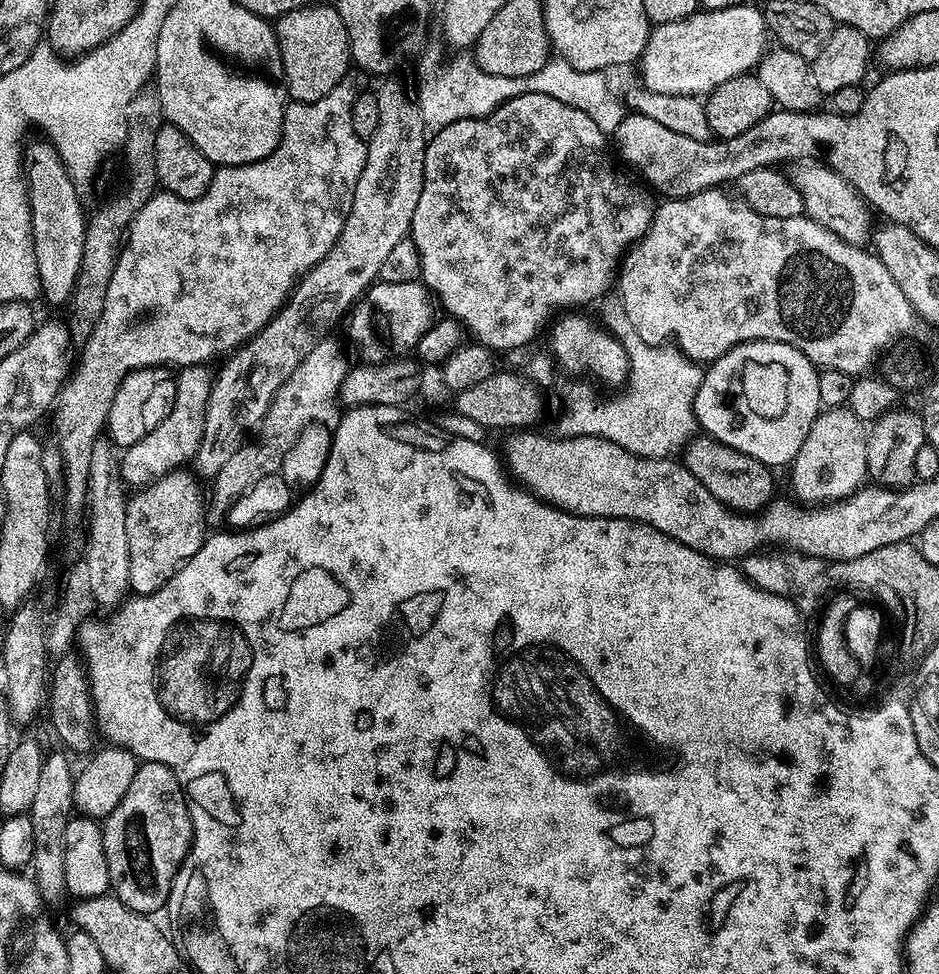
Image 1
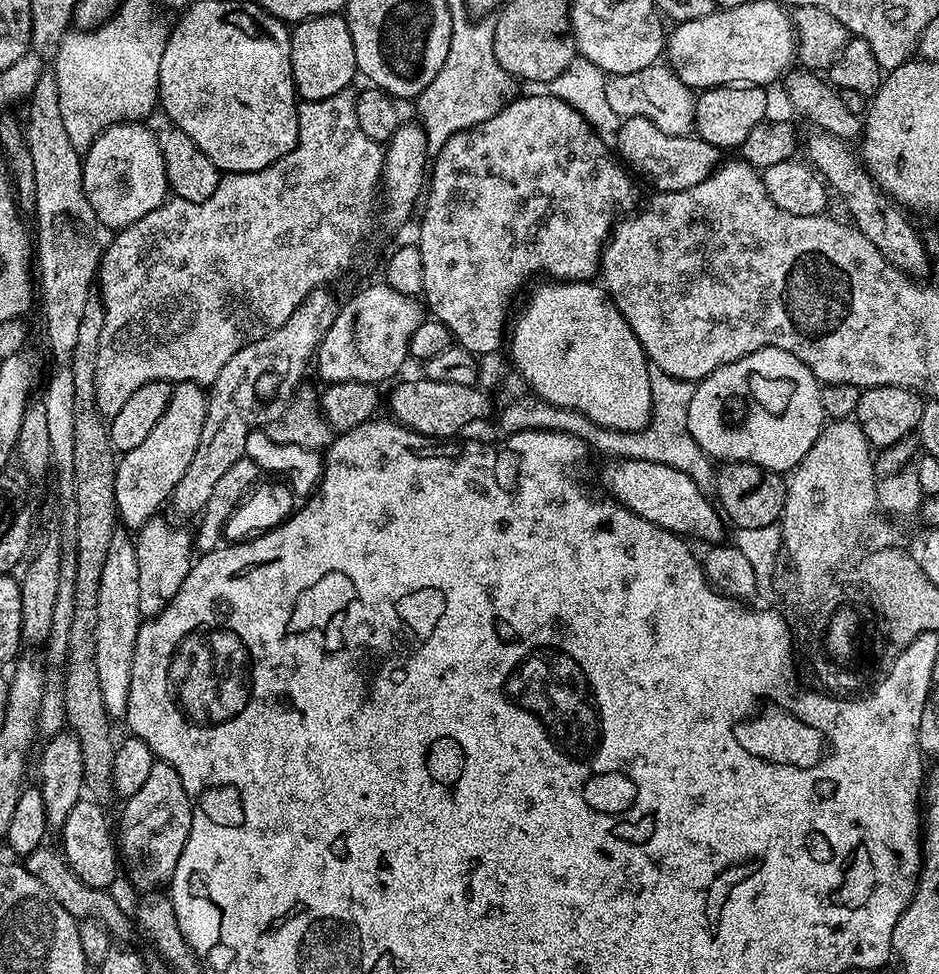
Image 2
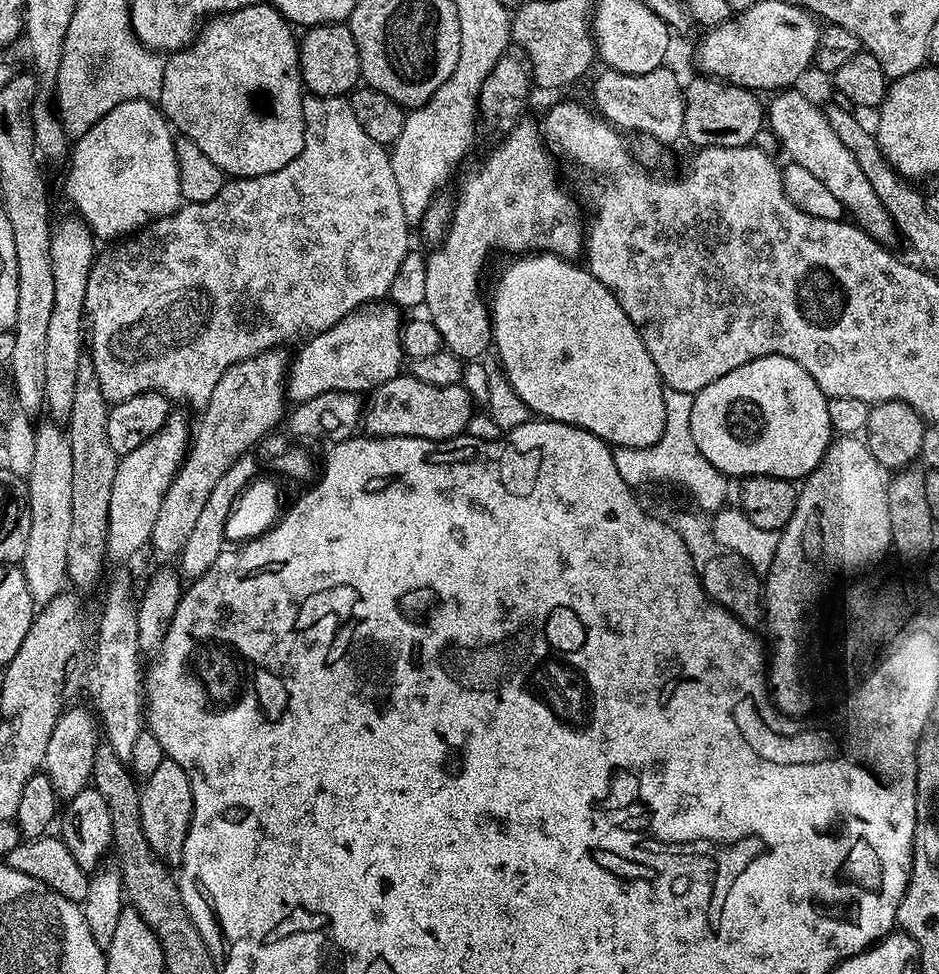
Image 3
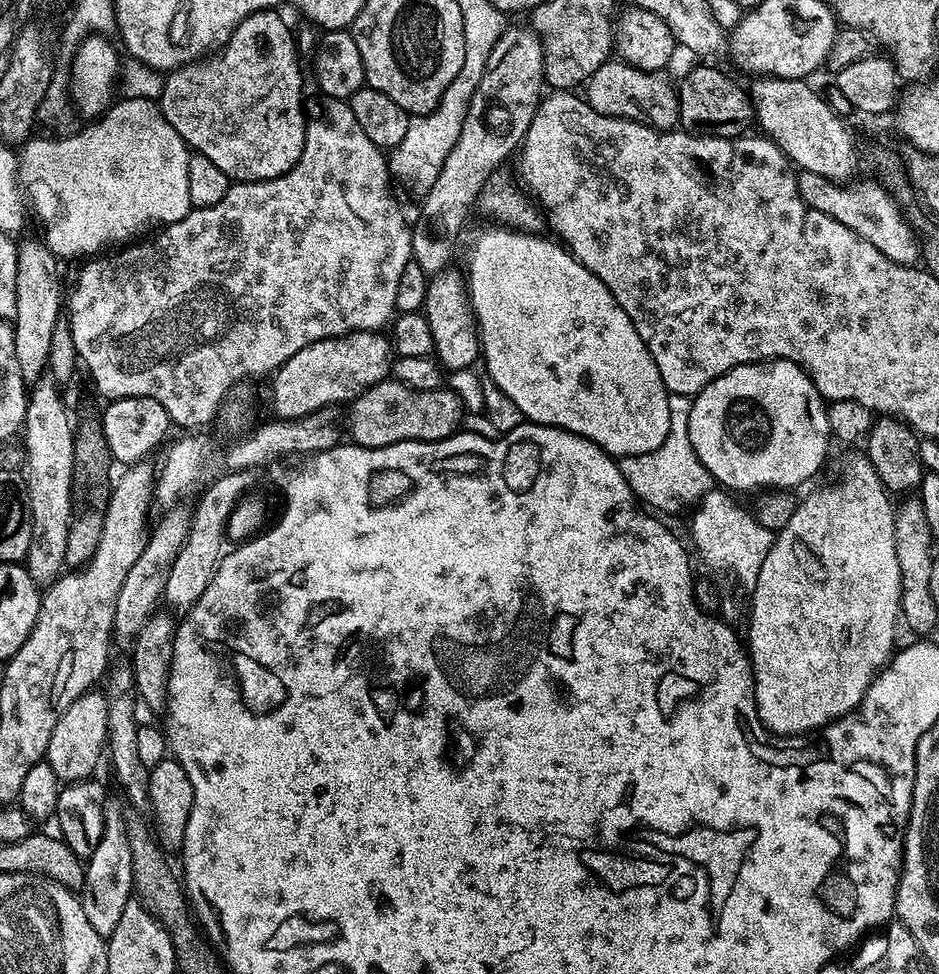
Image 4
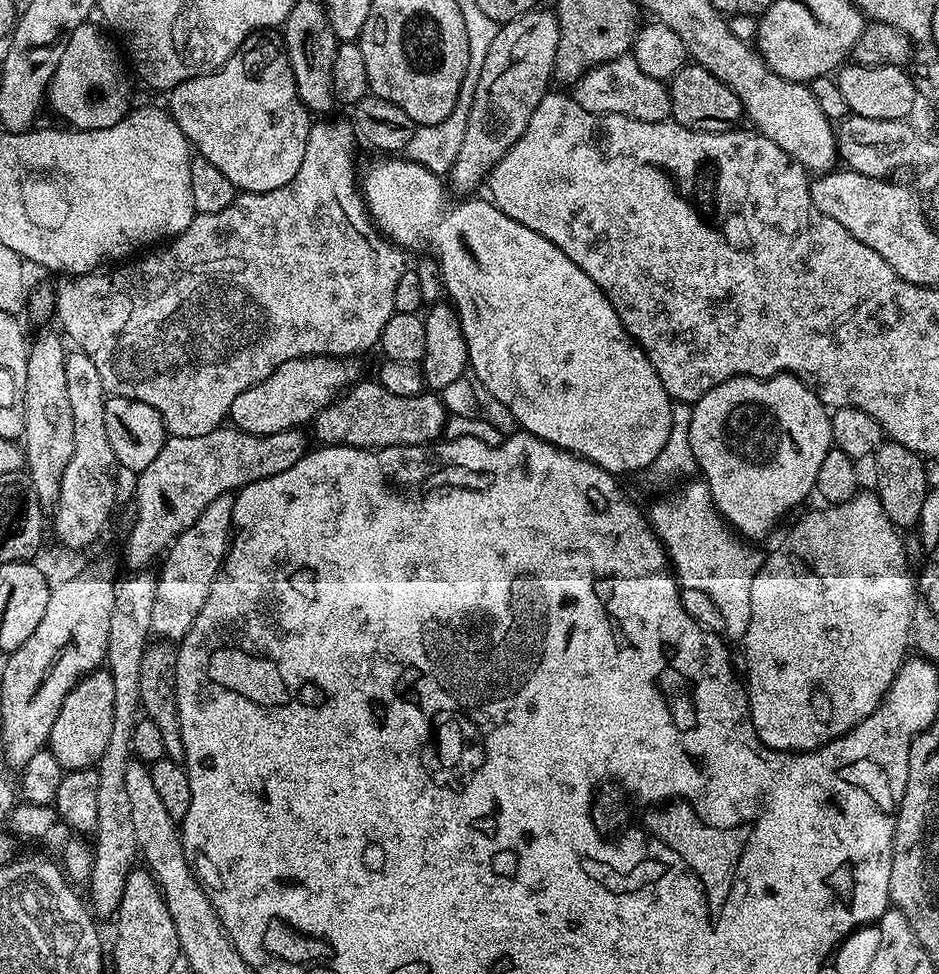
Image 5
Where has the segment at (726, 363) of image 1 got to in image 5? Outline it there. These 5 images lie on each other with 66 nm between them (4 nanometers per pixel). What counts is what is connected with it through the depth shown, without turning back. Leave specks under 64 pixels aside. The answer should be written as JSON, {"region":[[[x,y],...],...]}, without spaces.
{"region":[[[795,374],[767,378],[736,376],[714,386],[692,404],[690,446],[720,519],[741,537],[760,540],[775,526],[776,520],[782,519],[811,494],[824,468],[824,460],[829,459],[829,449],[833,447],[832,418],[816,393]]]}

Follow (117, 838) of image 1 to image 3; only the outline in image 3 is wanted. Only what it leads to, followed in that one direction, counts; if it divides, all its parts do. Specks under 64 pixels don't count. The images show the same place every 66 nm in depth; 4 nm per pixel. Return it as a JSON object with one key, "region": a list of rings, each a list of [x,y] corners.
{"region":[[[165,758],[158,762],[158,770],[143,781],[140,793],[140,826],[149,847],[168,862],[179,861],[184,854],[184,843],[192,821],[192,791],[190,778],[178,762]]]}

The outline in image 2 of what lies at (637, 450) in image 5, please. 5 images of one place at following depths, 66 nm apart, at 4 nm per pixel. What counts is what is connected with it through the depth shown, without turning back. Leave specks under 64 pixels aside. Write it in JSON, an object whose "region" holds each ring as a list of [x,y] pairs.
{"region":[[[540,283],[510,328],[510,360],[515,371],[520,371],[545,405],[581,412],[613,432],[641,432],[652,416],[650,361],[626,318],[599,283]]]}

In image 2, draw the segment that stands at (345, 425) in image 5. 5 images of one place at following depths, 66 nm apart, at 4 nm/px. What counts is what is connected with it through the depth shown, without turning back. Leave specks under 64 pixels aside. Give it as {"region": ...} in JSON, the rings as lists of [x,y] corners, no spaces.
{"region":[[[419,378],[420,380],[404,380],[401,379],[396,389],[392,393],[387,393],[386,408],[390,411],[391,419],[397,424],[403,424],[405,428],[409,428],[412,432],[417,432],[423,436],[431,436],[433,438],[456,438],[460,431],[467,424],[475,425],[477,421],[488,420],[492,415],[492,400],[487,391],[480,386],[454,386],[450,382],[434,382],[427,378]]]}

